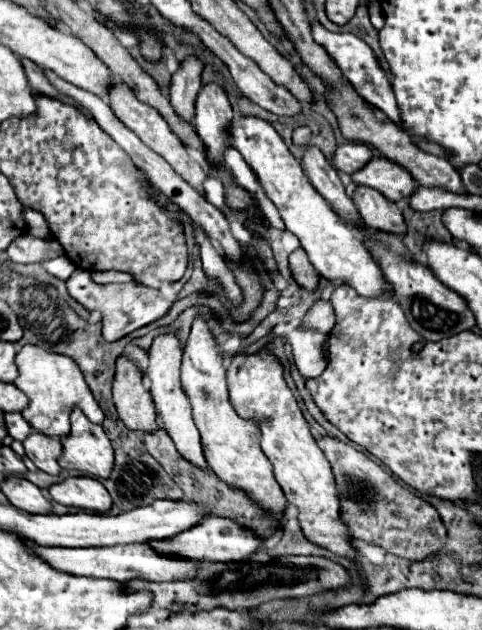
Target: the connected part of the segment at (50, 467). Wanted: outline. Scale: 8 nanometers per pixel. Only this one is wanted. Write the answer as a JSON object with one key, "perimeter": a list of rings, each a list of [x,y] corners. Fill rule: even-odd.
{"perimeter":[[[32,432],[22,444],[24,444],[26,456],[36,464],[38,470],[46,474],[60,474],[60,466],[58,466],[58,458],[62,454],[60,440],[40,432]]]}

